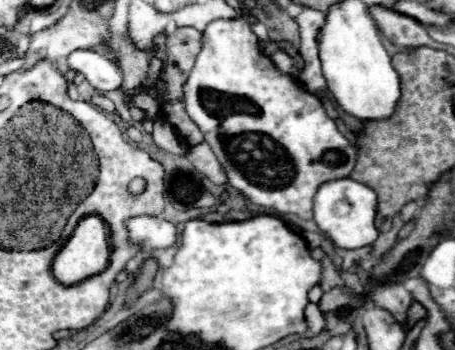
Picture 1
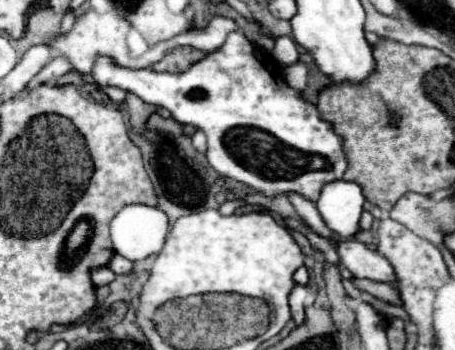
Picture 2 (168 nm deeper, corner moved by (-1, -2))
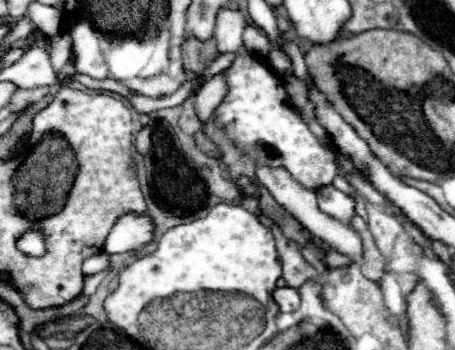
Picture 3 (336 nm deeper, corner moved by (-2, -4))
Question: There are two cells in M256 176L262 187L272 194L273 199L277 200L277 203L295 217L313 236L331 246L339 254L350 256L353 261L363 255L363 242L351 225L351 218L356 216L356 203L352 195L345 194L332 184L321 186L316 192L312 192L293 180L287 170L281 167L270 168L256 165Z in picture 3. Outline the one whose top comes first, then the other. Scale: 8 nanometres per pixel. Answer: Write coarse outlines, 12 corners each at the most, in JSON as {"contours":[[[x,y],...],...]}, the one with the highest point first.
{"contours":[[[256,165],[262,187],[313,236],[353,261],[363,242],[321,212],[285,168]],[[328,184],[316,191],[321,212],[351,225],[352,195]]]}

